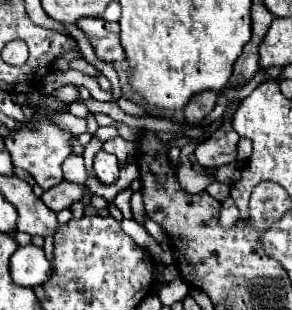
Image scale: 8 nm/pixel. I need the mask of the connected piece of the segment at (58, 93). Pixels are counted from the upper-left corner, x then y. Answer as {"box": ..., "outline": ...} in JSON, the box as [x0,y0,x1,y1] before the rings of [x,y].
{"box":[54,85,80,103],"outline":[[[64,85],[60,89],[54,91],[54,97],[64,101],[64,103],[74,103],[76,99],[80,99],[80,93],[78,93],[78,87],[76,85]]]}

